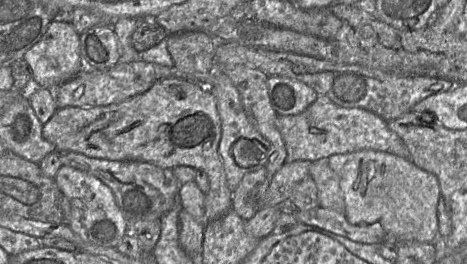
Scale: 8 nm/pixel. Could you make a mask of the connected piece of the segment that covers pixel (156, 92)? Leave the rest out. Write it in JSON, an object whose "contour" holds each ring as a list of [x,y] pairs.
{"contour":[[[168,77],[152,84],[149,90],[125,101],[107,106],[58,108],[43,124],[42,136],[55,146],[56,152],[76,152],[92,158],[114,161],[142,161],[160,168],[172,169],[186,165],[207,174],[209,190],[205,195],[206,220],[215,220],[232,209],[233,192],[230,190],[219,143],[222,136],[221,119],[211,91],[186,77]]]}

